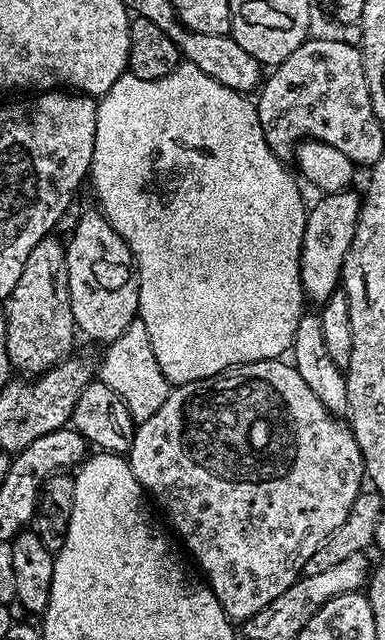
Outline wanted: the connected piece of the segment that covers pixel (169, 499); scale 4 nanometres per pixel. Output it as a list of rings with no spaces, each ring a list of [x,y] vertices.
[[[286,359],[234,365],[211,377],[173,386],[164,405],[135,428],[128,460],[143,490],[166,508],[166,513],[174,524],[173,532],[176,537],[178,532],[177,540],[185,546],[188,553],[190,548],[189,556],[198,560],[198,565],[202,568],[201,576],[216,595],[226,616],[234,623],[247,621],[249,617],[256,615],[256,611],[268,607],[272,599],[284,595],[284,591],[288,591],[288,587],[298,581],[302,576],[304,563],[308,563],[308,559],[316,555],[316,547],[320,547],[320,543],[324,543],[324,539],[328,539],[328,535],[332,535],[332,531],[336,531],[336,527],[340,527],[340,523],[348,519],[348,511],[352,511],[352,503],[356,503],[359,493],[363,492],[362,481],[366,477],[366,462],[362,460],[362,452],[349,424],[341,416],[326,410],[324,403],[316,399],[312,387],[308,387],[308,383],[300,379],[300,371],[296,371]]]

